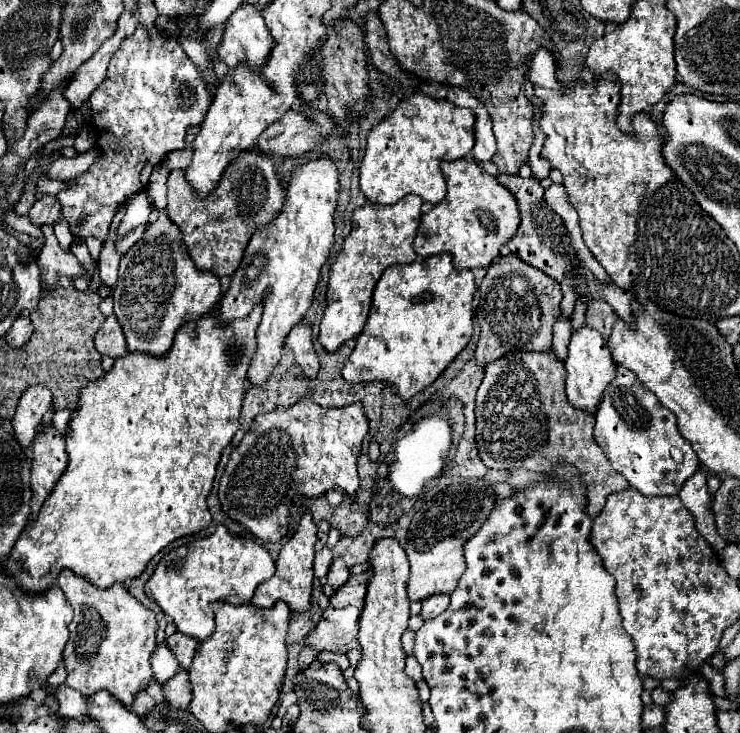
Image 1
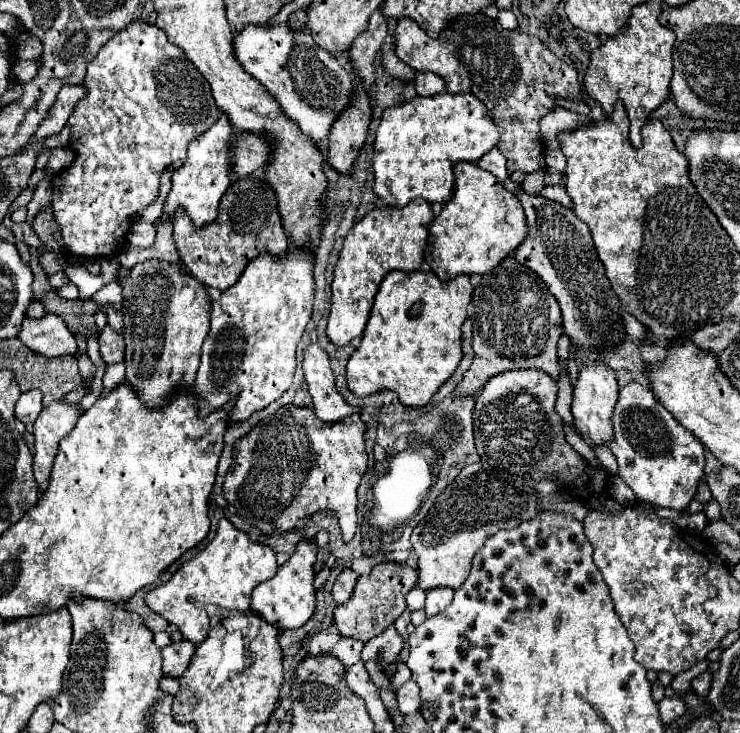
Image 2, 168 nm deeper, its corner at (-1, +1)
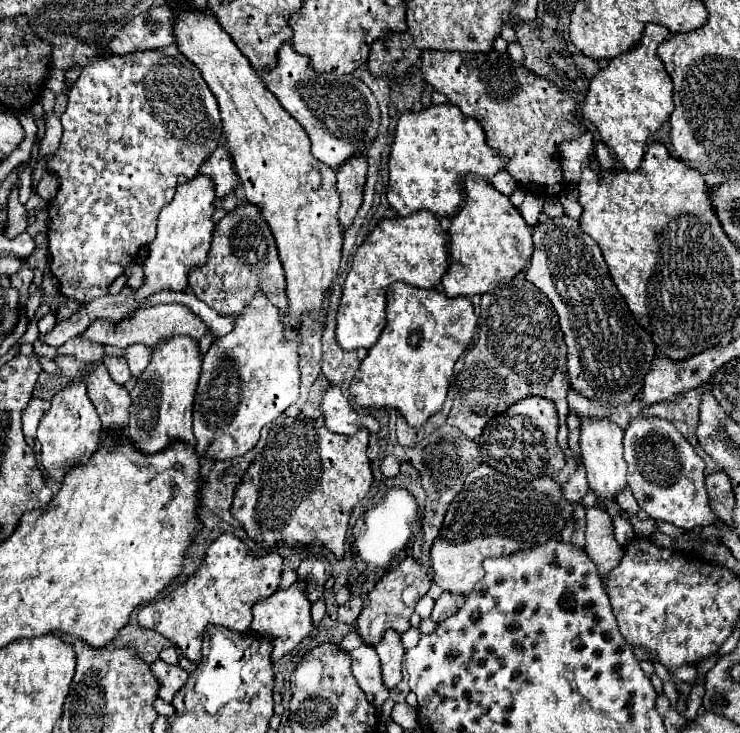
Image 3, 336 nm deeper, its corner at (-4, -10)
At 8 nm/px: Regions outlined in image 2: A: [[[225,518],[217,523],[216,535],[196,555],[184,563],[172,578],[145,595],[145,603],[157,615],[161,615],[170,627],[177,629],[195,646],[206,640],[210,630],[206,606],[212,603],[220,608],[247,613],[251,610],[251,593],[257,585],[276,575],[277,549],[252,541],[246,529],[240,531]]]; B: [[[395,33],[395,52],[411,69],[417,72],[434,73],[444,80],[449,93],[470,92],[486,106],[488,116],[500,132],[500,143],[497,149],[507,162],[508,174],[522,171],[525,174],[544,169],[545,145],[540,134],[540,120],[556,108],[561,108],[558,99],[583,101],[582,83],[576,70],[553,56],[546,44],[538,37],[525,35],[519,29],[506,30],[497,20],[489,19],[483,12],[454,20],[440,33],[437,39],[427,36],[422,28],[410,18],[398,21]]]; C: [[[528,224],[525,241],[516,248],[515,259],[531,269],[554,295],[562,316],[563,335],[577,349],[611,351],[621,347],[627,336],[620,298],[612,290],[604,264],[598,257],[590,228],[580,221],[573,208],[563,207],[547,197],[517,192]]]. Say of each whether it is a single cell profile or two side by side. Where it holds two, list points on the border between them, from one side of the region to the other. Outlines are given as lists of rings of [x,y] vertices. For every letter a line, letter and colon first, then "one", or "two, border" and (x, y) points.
A: one
B: one
C: one

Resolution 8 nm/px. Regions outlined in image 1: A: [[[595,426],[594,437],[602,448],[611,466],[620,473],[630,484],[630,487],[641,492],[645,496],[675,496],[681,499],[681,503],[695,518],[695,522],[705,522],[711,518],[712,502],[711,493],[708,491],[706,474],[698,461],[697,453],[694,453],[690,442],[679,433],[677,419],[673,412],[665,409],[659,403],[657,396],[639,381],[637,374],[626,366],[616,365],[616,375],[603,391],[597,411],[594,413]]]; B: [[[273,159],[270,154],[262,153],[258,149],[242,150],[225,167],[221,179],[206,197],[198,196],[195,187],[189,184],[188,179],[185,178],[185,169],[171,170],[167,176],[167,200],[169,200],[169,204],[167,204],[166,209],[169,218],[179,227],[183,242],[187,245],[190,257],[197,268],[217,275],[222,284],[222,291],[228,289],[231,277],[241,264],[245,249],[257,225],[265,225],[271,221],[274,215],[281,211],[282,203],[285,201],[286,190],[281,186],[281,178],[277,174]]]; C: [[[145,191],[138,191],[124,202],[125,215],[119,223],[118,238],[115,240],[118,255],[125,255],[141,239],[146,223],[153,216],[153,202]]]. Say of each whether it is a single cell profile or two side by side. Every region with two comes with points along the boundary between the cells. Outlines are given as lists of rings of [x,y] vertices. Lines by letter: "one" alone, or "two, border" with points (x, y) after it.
A: two, border (700, 468), (681, 486), (678, 494)
B: one
C: two, border (145, 225), (139, 224), (132, 227), (118, 237)

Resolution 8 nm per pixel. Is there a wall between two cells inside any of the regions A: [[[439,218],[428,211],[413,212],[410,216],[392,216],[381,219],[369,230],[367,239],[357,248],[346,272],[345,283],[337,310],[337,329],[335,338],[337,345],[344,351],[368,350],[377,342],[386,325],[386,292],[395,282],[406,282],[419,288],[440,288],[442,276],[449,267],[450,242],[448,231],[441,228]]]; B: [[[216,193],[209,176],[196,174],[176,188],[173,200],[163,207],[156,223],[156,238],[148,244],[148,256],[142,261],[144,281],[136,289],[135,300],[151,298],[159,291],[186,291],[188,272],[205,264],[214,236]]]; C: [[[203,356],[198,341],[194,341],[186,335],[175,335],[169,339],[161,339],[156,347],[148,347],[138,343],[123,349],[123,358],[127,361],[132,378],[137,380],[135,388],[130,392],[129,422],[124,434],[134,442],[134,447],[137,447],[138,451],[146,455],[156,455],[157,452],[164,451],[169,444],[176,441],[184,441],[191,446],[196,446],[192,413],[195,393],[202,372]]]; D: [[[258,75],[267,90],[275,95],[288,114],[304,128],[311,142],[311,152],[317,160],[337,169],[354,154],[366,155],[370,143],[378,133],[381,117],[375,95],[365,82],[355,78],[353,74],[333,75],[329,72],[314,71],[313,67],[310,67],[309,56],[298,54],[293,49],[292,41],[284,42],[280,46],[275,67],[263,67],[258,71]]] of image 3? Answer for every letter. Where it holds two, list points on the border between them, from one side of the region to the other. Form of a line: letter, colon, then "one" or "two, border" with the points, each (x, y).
A: one
B: one
C: two, border (149, 347), (148, 361), (136, 378)
D: one

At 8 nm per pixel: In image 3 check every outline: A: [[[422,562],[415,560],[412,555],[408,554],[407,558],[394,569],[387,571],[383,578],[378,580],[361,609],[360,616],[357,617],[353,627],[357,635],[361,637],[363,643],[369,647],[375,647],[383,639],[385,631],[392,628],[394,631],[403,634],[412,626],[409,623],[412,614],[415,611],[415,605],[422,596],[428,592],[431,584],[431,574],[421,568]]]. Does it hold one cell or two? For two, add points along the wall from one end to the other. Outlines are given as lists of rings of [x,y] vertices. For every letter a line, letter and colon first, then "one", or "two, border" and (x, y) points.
A: one

